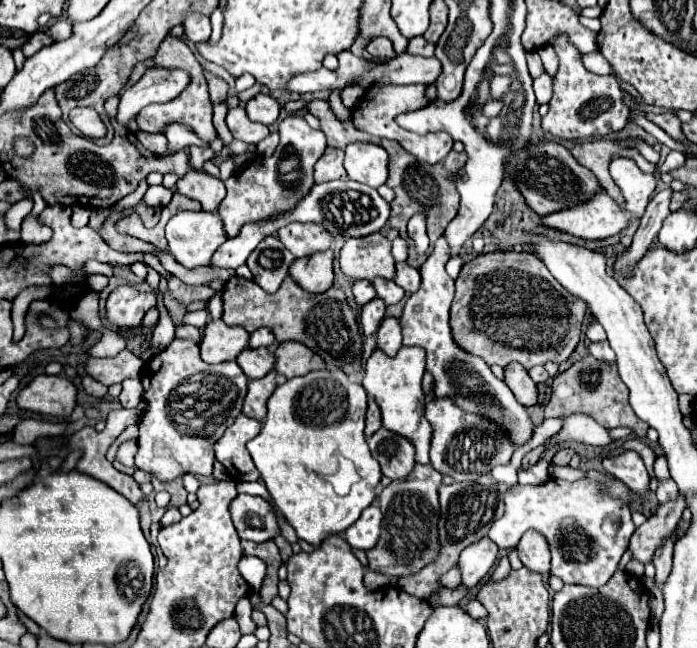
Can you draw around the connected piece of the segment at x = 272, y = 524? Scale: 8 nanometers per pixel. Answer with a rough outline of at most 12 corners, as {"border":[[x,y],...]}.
{"border":[[240,493],[230,503],[242,539],[274,539],[276,515],[262,497]]}

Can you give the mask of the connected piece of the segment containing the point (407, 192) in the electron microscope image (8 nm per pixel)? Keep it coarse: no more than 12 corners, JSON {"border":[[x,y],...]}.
{"border":[[398,143],[386,185],[394,191],[390,227],[409,241],[407,224],[422,211],[434,241],[458,213],[452,175],[466,153],[418,163]]}

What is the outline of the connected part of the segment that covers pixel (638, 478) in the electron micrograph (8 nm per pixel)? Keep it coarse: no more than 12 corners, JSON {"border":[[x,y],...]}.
{"border":[[636,451],[602,459],[606,473],[638,497],[648,495],[650,477]]}

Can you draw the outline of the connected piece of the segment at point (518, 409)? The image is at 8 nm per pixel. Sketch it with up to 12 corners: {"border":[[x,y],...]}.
{"border":[[440,237],[402,311],[434,397],[490,417],[520,447],[534,423],[510,387],[450,333],[454,281]]}

